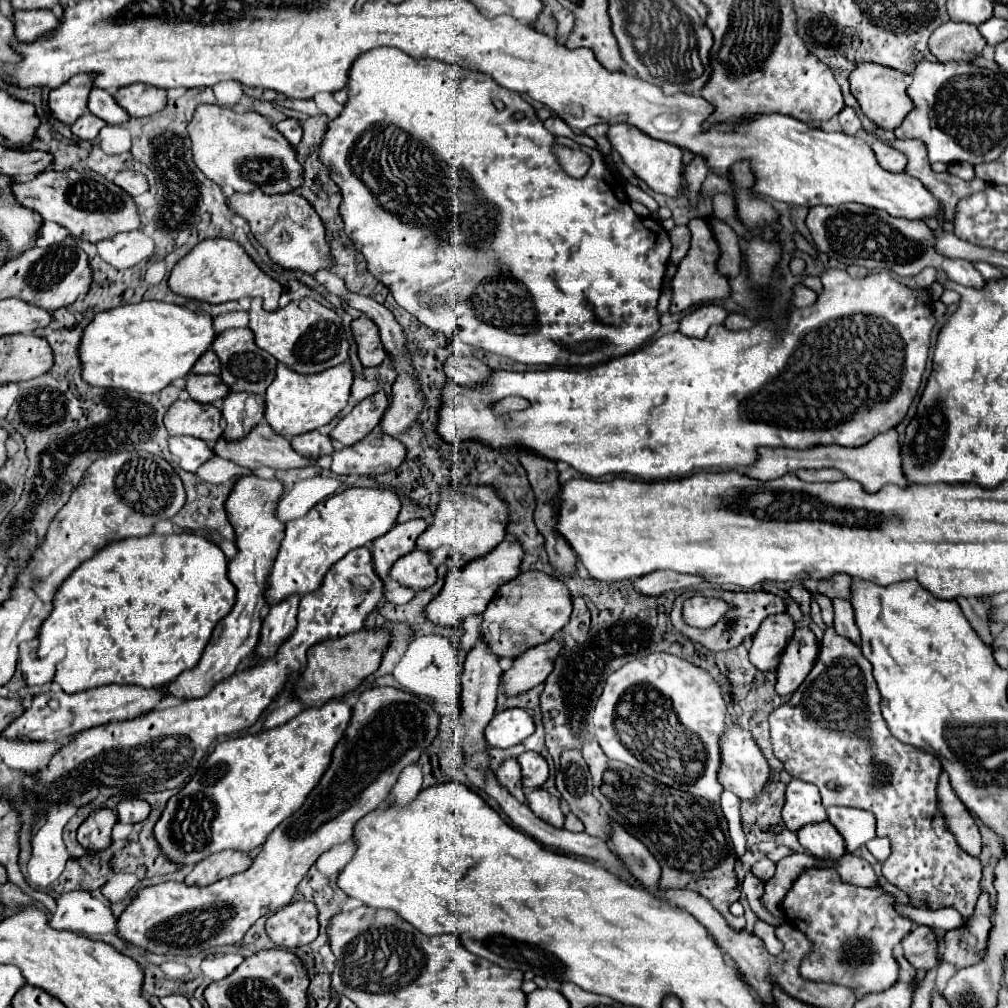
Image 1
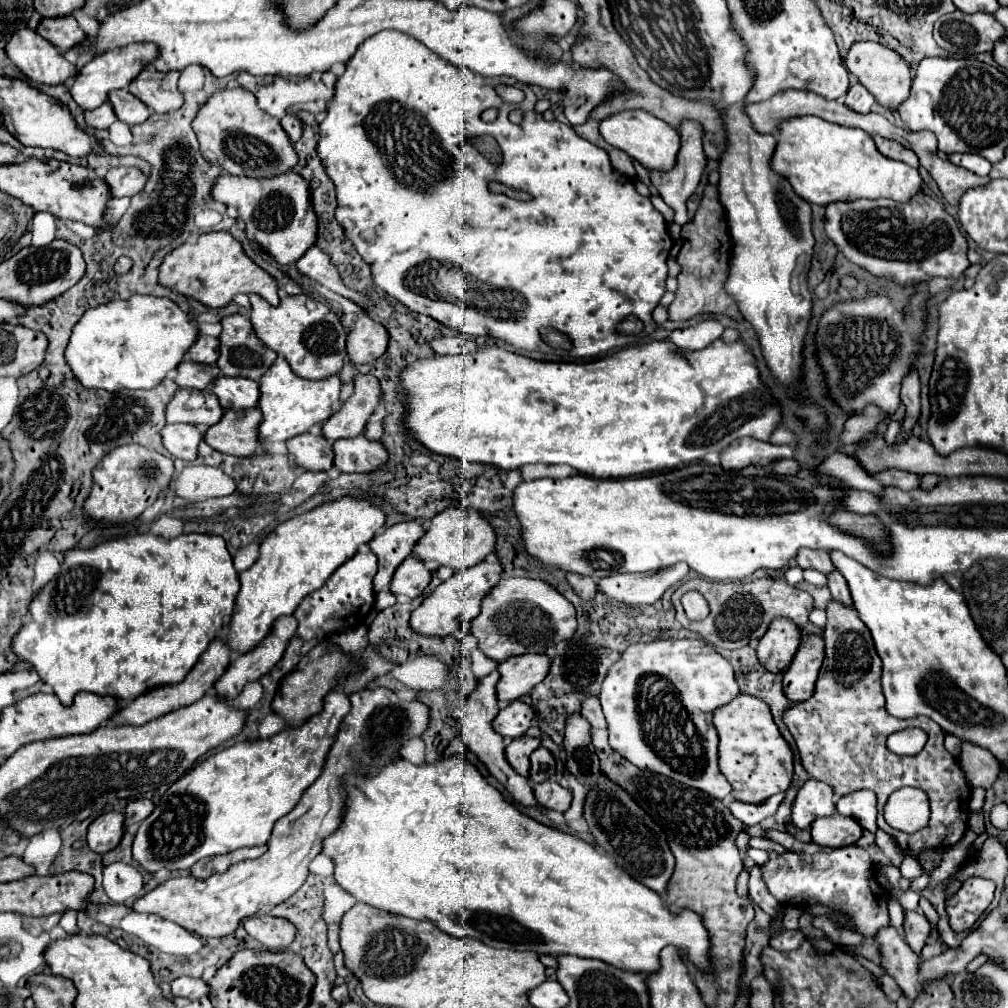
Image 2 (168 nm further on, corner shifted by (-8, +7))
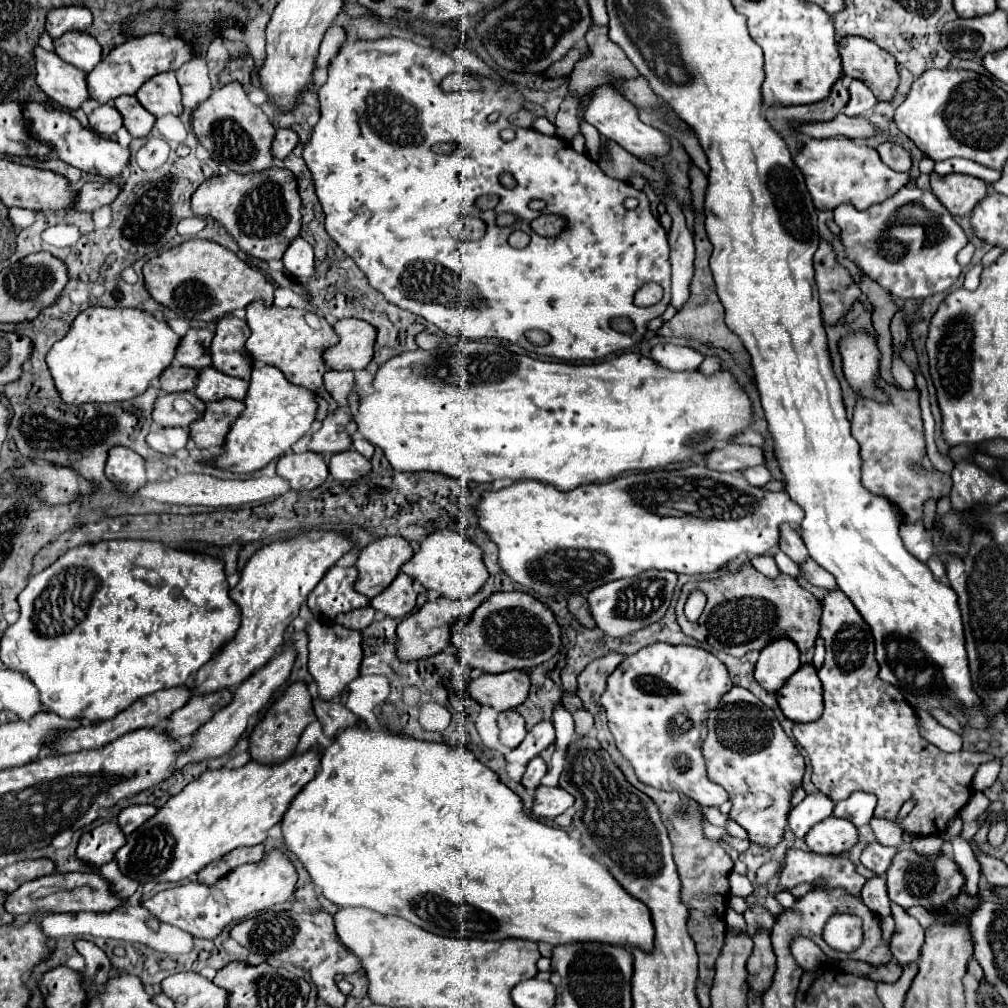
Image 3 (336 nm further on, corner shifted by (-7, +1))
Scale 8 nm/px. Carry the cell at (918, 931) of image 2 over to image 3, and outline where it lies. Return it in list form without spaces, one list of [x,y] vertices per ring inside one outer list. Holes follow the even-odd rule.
[[[891,904],[891,912],[893,912],[893,920],[895,920],[895,934],[891,938],[891,954],[901,966],[915,962],[919,958],[919,952],[923,946],[925,930],[901,906]]]

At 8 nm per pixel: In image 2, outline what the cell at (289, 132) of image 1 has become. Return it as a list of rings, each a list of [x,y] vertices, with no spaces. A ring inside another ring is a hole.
[[[286,114],[286,116],[280,120],[280,124],[282,124],[282,128],[286,130],[290,142],[292,142],[292,144],[298,142],[298,138],[302,136],[302,126],[304,126],[304,124],[302,124],[294,114]]]

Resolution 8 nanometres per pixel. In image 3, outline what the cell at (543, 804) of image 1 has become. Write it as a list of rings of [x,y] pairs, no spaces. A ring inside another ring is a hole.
[[[539,786],[535,790],[533,814],[537,818],[555,818],[573,806],[573,796],[563,788],[547,788]]]

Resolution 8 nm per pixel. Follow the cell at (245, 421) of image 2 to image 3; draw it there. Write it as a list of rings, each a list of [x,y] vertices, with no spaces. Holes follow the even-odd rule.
[[[231,398],[209,402],[203,418],[189,426],[191,440],[195,442],[197,448],[223,446],[227,432],[231,430],[233,422],[241,416],[243,410],[245,410],[245,404]]]

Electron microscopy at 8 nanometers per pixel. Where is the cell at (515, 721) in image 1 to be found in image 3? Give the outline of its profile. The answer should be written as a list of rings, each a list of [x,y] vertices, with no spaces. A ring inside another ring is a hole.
[[[505,710],[499,714],[497,718],[497,726],[499,726],[499,742],[507,748],[515,748],[521,744],[521,740],[525,738],[527,730],[525,730],[525,720],[521,718],[521,714],[517,714],[517,710]]]

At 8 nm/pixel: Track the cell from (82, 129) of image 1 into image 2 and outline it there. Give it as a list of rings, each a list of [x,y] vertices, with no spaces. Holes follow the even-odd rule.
[[[106,102],[94,110],[86,110],[84,116],[86,116],[86,124],[92,128],[110,128],[110,124],[116,122],[116,114],[114,114],[114,108],[110,102]]]

